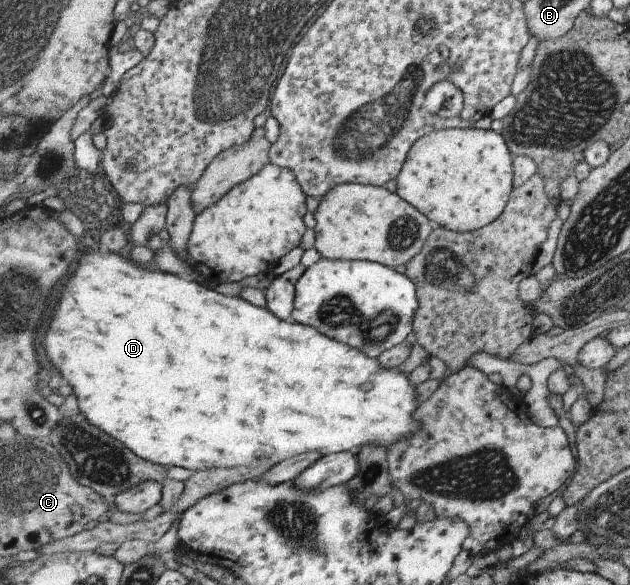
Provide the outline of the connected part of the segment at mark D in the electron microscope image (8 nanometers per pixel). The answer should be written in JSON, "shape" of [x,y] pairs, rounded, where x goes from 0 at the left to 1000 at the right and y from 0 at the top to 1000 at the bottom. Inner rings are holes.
{"shape":[[[165,424],[140,431],[119,467],[119,477],[106,487],[97,521],[84,545],[84,569],[71,576],[75,603],[81,617],[94,627],[100,651],[116,662],[127,703],[140,720],[173,740],[181,750],[208,768],[219,781],[259,797],[275,797],[305,803],[306,807],[348,802],[348,798],[389,798],[405,788],[437,785],[452,788],[465,778],[506,774],[510,781],[525,774],[567,774],[576,761],[602,766],[617,766],[643,756],[667,740],[673,723],[657,715],[663,703],[663,662],[656,658],[651,638],[637,631],[613,629],[600,612],[576,607],[576,600],[538,586],[500,559],[487,559],[468,552],[467,545],[449,549],[424,525],[410,525],[386,508],[360,508],[340,497],[338,487],[324,489],[322,482],[305,480],[300,474],[286,474],[259,463],[233,463],[225,455],[216,455],[202,434],[186,434]]]}

